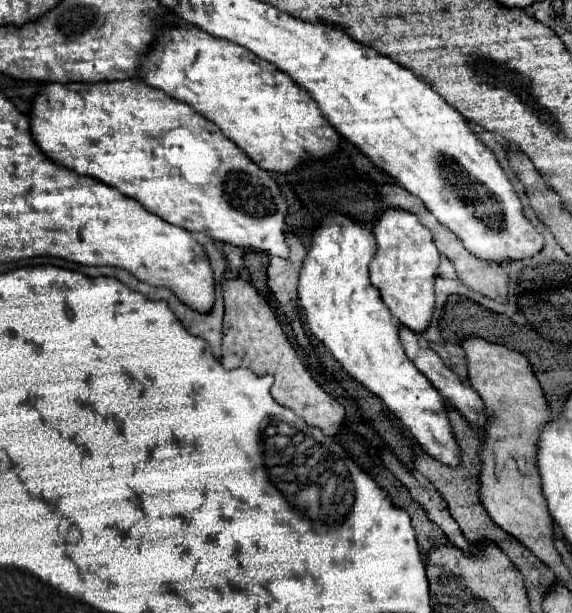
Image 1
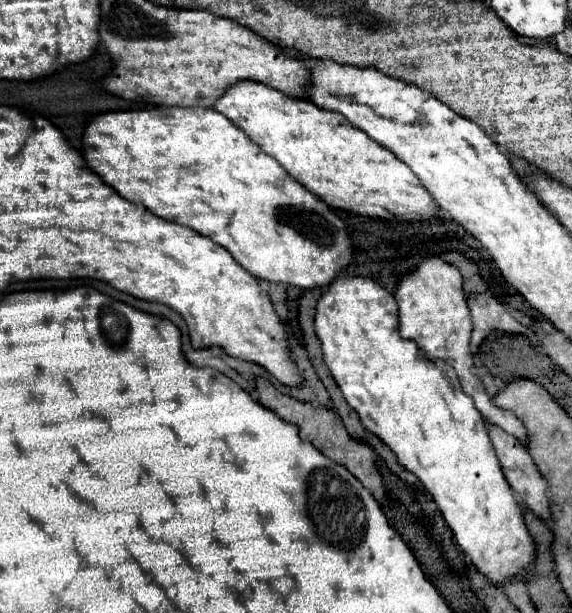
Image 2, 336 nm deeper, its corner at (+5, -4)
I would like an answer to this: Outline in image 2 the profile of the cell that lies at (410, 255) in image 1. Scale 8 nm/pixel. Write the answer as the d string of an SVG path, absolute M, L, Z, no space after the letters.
M425 257L413 271L399 277L397 287L395 287L395 301L399 305L399 315L397 315L399 335L405 339L417 341L417 345L429 357L443 359L445 363L449 363L457 371L463 393L467 393L473 399L473 403L481 411L481 415L489 423L499 425L507 433L515 435L521 443L525 443L527 431L525 431L523 423L511 411L505 411L505 409L499 409L497 405L493 405L493 401L485 393L479 377L475 377L471 373L471 367L473 367L473 359L471 359L471 351L469 351L471 315L469 315L469 307L465 301L465 293L461 289L459 269L445 263L441 257Z

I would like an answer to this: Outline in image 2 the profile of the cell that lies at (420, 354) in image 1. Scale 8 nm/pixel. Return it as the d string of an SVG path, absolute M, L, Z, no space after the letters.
M487 423L487 433L489 433L489 439L493 443L493 449L495 449L495 455L501 463L501 471L507 479L507 483L511 485L511 489L517 493L519 501L529 507L537 517L541 519L549 519L549 499L545 495L545 489L547 489L547 481L543 481L541 473L535 469L535 463L531 459L531 455L527 453L525 445L521 441L517 441L517 437L509 435L507 431L503 431L501 427L497 425L491 425Z

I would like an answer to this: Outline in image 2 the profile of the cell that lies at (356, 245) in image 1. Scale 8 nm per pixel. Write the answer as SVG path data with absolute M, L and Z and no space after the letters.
M355 275L331 281L315 307L315 333L323 347L325 365L349 407L359 413L365 429L387 443L397 455L397 461L415 473L433 495L463 553L469 555L471 563L487 575L493 585L499 585L501 581L521 575L533 563L535 547L523 523L521 505L501 473L481 413L475 409L471 397L461 393L457 373L443 361L427 359L415 341L399 337L395 313L397 303L393 295L373 279Z

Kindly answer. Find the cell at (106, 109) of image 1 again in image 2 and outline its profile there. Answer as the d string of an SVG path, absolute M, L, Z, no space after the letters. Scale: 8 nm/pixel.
M147 107L99 113L85 125L81 149L89 169L123 199L141 203L167 221L207 235L225 247L251 275L299 289L329 285L337 271L351 261L351 241L345 223L319 197L291 179L273 157L259 153L261 149L225 115L203 107L171 107L169 111L163 107Z

